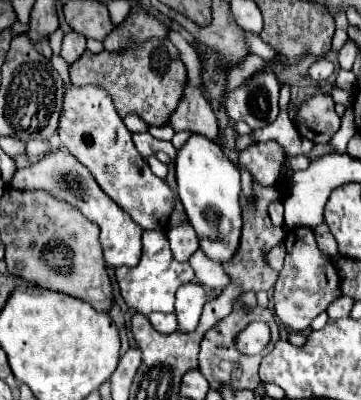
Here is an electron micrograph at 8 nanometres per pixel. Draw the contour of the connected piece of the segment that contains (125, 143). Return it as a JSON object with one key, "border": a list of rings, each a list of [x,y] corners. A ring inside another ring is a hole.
{"border":[[[71,85],[65,95],[65,105],[59,119],[59,135],[69,153],[73,153],[95,175],[99,187],[125,209],[143,229],[169,229],[185,221],[185,209],[177,193],[163,179],[151,173],[149,163],[139,155],[131,141],[131,133],[117,115],[109,93],[101,87]]]}

